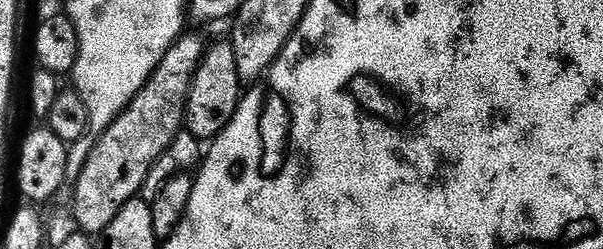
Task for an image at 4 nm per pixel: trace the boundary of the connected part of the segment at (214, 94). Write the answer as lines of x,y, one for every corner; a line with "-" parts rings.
227,40
220,41
217,45
209,44
204,50
204,56
200,58
200,65
197,66
196,74
192,77
192,85
188,89
188,103
184,107
186,129
201,142
211,142
232,122
232,116
241,108
240,89
242,89
242,82
239,79
238,66
235,63
231,44

